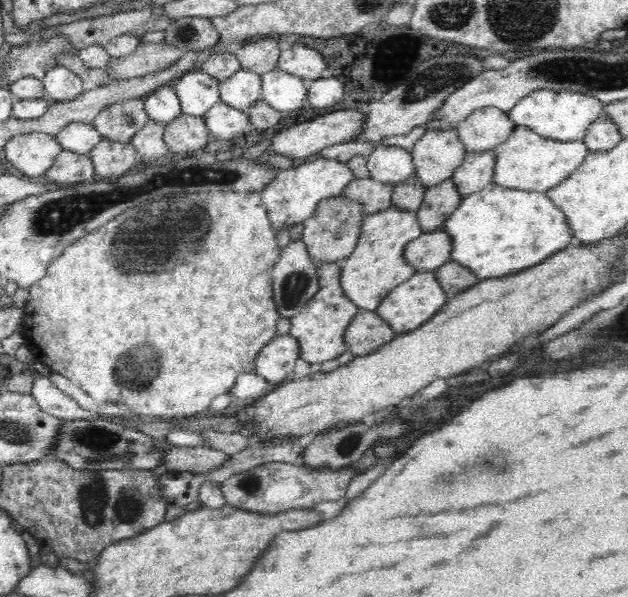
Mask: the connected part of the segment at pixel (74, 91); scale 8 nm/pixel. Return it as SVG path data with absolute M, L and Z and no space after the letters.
M57 65L45 74L42 81L46 93L58 102L67 102L76 99L86 91L82 79L64 66Z

